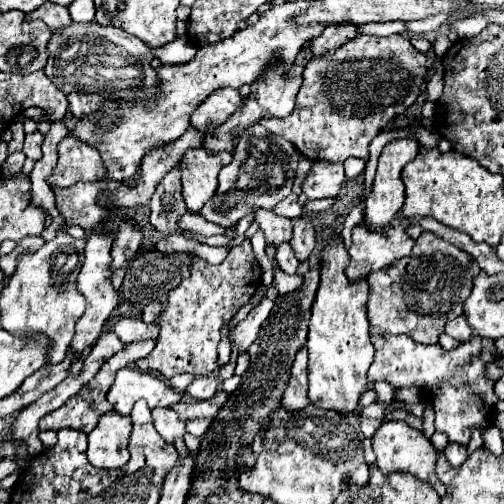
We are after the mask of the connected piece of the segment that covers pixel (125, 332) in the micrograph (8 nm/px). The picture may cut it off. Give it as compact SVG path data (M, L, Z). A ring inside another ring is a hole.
M118 318L118 322L114 324L114 332L124 344L136 342L136 340L154 340L156 342L160 326L144 324L142 320L132 320L132 318Z

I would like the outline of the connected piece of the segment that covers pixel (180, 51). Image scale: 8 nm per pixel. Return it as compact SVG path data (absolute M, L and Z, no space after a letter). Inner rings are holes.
M176 38L164 48L151 49L154 58L158 58L162 64L180 64L190 60L196 54L196 48L190 44L188 38Z

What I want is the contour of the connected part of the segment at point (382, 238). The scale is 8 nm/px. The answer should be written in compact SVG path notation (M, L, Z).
M362 224L352 230L352 246L348 248L350 262L346 268L348 280L358 280L370 272L388 268L394 260L410 256L414 240L402 226L368 232Z

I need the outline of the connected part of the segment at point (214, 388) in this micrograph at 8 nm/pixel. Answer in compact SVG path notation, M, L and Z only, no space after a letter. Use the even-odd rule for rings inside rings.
M214 374L212 376L200 376L186 388L186 392L194 400L208 400L218 392L218 378Z

